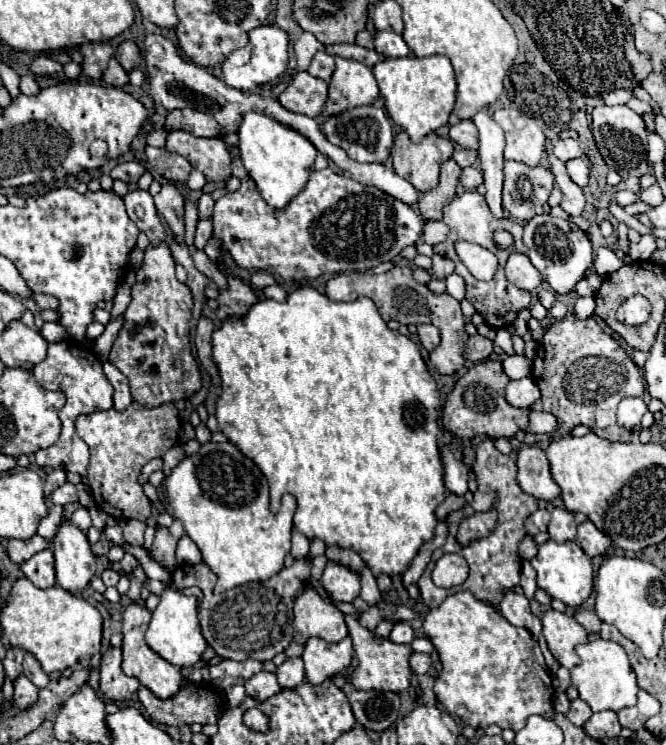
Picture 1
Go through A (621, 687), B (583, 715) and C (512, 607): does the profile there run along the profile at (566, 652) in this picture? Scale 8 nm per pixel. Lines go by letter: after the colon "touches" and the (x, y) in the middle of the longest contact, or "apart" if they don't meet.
A: touches (577, 653)
B: apart
C: touches (546, 643)

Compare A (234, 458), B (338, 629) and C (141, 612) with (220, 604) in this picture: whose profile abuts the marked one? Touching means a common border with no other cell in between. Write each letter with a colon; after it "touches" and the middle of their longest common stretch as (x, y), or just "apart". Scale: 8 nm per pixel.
A: touches (237, 585)
B: touches (292, 610)
C: apart

